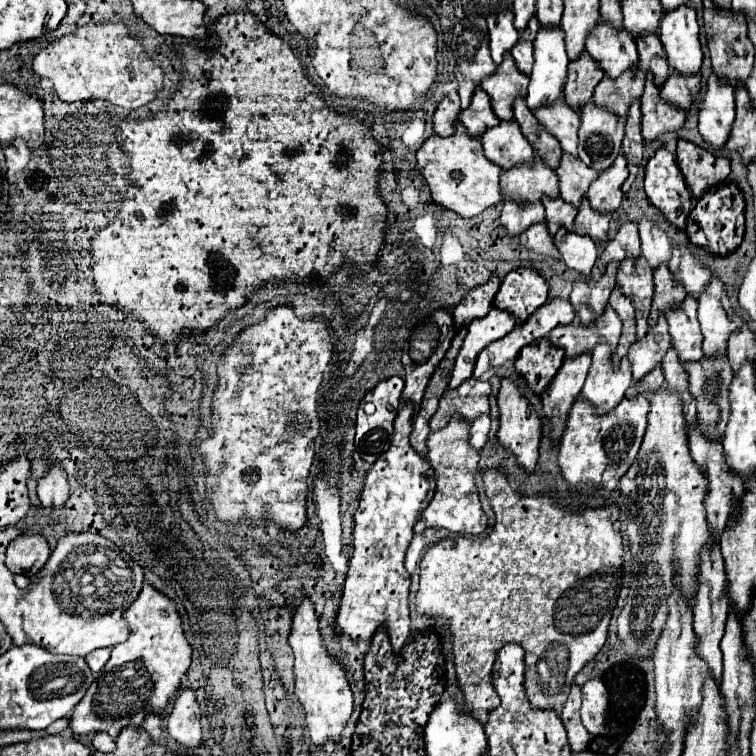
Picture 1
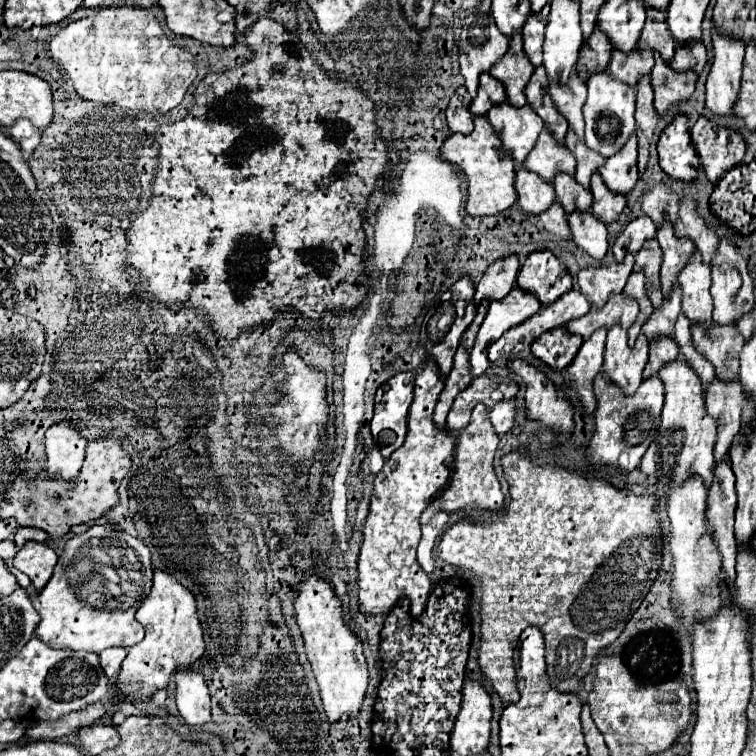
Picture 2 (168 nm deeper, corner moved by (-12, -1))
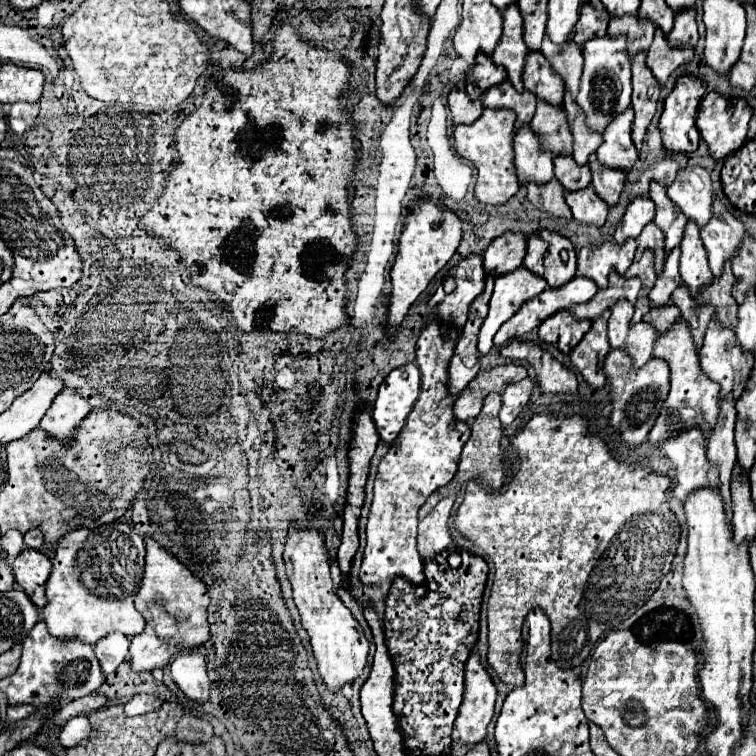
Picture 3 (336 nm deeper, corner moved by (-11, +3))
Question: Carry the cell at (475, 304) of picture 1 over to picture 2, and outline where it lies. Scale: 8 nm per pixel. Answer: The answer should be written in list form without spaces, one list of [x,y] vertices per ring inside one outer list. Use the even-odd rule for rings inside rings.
[[[508,255],[488,265],[488,269],[484,271],[482,279],[476,285],[476,303],[480,303],[482,299],[508,295],[510,289],[516,285],[518,269],[520,269],[518,255]]]

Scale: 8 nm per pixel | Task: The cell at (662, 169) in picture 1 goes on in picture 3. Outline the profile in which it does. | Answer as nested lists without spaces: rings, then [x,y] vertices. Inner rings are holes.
[[[681,77],[665,99],[659,133],[667,153],[697,151],[699,131],[695,127],[697,107],[705,95],[705,85],[695,77]]]

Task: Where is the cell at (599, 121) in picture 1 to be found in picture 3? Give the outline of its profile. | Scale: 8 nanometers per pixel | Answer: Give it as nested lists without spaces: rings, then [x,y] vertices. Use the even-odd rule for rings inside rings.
[[[609,35],[597,37],[587,41],[583,45],[583,77],[581,77],[581,89],[577,95],[577,105],[585,113],[585,123],[591,131],[603,135],[607,125],[625,109],[631,107],[631,61],[627,57],[627,47],[623,37],[611,39]]]

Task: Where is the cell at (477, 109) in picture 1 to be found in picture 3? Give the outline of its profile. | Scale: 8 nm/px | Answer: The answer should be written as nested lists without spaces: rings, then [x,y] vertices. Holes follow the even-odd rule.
[[[479,53],[475,59],[473,69],[469,71],[467,77],[467,93],[471,99],[481,99],[483,93],[491,87],[491,85],[501,85],[507,79],[507,73],[503,67],[495,65],[489,55]]]

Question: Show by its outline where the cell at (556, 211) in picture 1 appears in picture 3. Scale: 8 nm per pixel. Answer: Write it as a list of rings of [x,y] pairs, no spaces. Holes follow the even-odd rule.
[[[555,157],[555,179],[565,191],[579,191],[591,183],[591,173],[587,165],[577,165],[573,157]]]

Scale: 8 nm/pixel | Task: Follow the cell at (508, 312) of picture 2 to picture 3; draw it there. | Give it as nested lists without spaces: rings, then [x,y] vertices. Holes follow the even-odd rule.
[[[519,267],[513,273],[505,273],[503,277],[497,277],[493,297],[489,301],[489,313],[479,331],[479,355],[487,355],[493,347],[493,335],[499,331],[499,327],[505,321],[509,321],[521,309],[523,303],[537,297],[545,289],[547,281],[527,271],[525,267]]]

